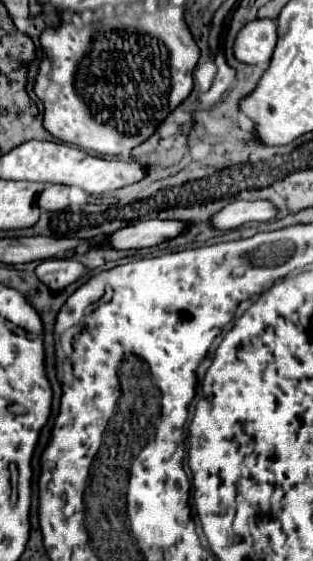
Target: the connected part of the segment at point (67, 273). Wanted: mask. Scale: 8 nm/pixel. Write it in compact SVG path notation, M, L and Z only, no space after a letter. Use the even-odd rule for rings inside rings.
M59 258L43 260L35 268L35 276L43 280L43 284L47 284L51 290L63 290L71 282L79 280L83 272L85 272L85 266L81 262L59 260Z

